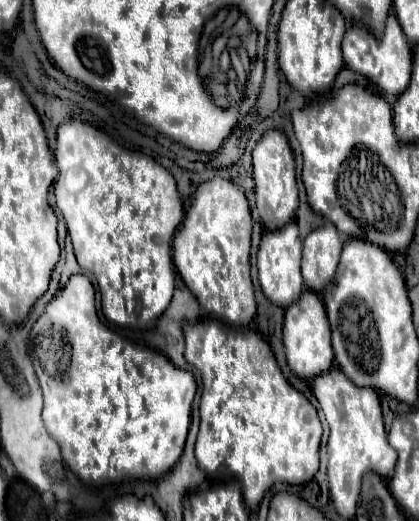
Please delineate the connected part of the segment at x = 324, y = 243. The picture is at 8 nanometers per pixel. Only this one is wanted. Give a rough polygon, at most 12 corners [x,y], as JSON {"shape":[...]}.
{"shape":[[327,221],[303,241],[305,287],[333,281],[343,235]]}

